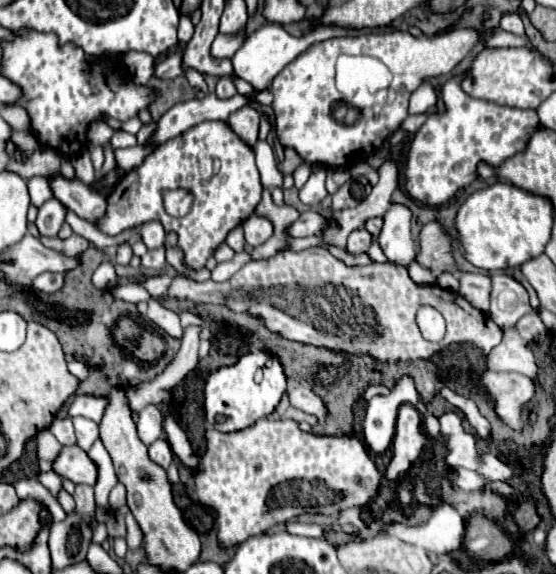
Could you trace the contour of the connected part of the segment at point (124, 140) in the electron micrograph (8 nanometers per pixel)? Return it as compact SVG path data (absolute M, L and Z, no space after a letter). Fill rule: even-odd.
M115 131L113 137L111 137L111 145L113 145L113 149L127 149L127 147L137 145L137 139L135 139L131 133Z

